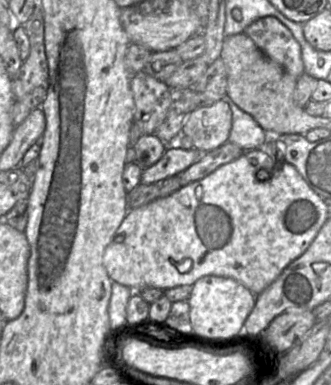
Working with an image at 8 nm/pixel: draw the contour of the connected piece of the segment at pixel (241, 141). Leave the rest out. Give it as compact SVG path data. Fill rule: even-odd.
M223 97L232 111L232 127L228 142L248 152L258 149L269 137L254 118L240 109L230 98Z

